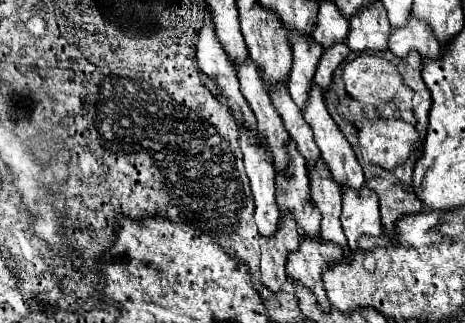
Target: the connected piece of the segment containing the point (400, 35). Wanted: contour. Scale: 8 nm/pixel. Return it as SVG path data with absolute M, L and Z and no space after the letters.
M410 16L406 28L392 30L388 44L390 52L400 60L404 60L410 50L416 50L420 56L428 59L436 59L441 54L441 48L430 34L430 28L424 22L418 22L414 16Z

